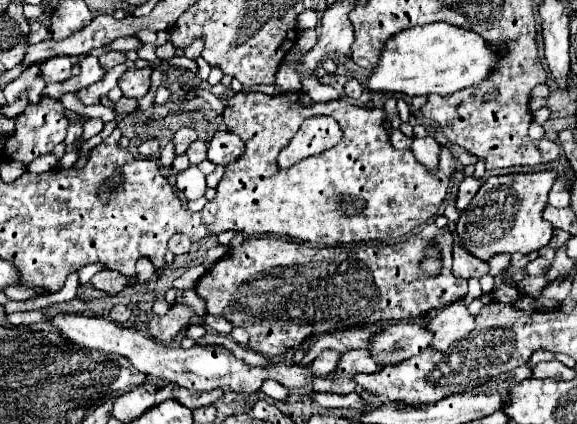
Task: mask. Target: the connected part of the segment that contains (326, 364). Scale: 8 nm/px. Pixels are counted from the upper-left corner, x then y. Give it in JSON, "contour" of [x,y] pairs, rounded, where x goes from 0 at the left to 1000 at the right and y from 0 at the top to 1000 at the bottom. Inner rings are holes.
{"contour":[[[560,825],[539,858],[542,877],[549,877],[549,887],[567,887],[574,882],[581,868],[584,868],[584,854],[588,854],[591,835],[581,830],[581,825]]]}

